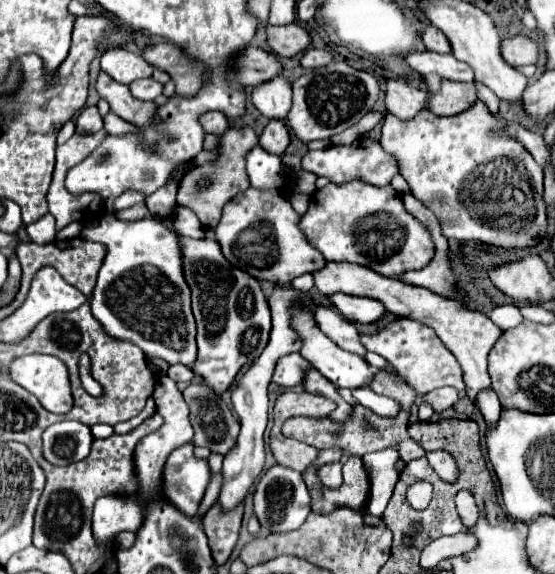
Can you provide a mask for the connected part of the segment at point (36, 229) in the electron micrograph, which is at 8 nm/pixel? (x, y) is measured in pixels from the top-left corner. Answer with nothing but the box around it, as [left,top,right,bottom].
[26,213,55,245]

